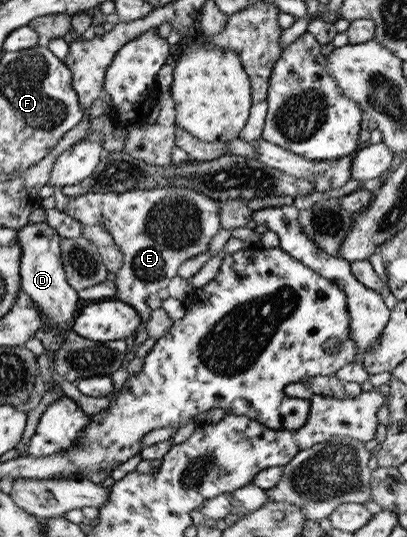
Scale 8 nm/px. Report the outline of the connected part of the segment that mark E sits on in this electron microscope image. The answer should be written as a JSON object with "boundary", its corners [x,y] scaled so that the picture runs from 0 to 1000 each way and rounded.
{"boundary":[[[396,348],[366,354],[314,354],[292,361],[260,358],[238,361],[216,358],[194,365],[167,367],[145,356],[128,361],[133,387],[150,397],[174,402],[199,421],[253,419],[263,436],[273,438],[278,453],[300,475],[300,492],[283,508],[283,557],[327,572],[344,590],[346,603],[356,603],[371,579],[359,566],[369,547],[383,547],[405,538],[420,518],[435,514],[440,495],[455,484],[504,471],[518,443],[541,426],[536,391],[538,372],[523,372],[501,361],[489,361],[467,350]]]}

